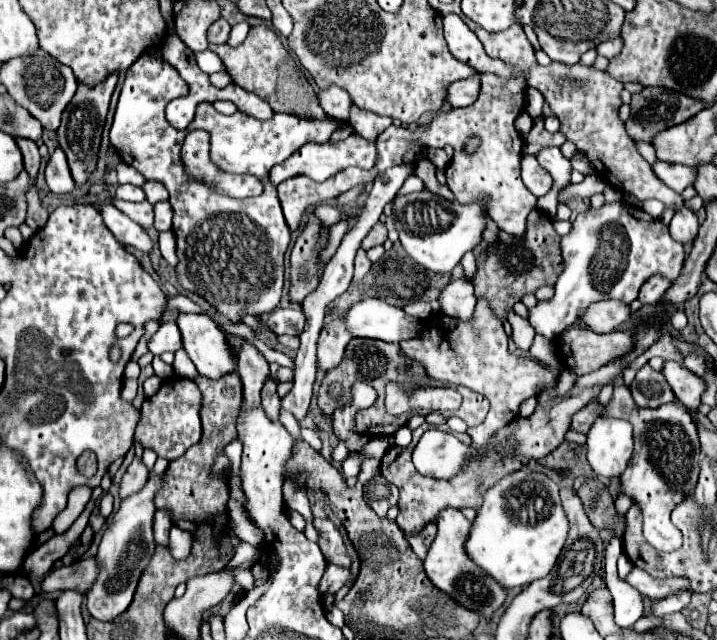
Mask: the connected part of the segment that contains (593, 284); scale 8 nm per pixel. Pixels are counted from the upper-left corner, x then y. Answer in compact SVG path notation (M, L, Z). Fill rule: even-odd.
M624 201L606 203L600 209L590 207L580 213L572 223L572 231L562 237L560 247L564 271L554 285L556 293L550 301L538 301L528 315L536 333L548 339L558 337L566 327L578 321L580 313L594 301L616 299L630 305L648 277L662 275L668 281L676 281L686 259L680 241L670 235L668 225Z

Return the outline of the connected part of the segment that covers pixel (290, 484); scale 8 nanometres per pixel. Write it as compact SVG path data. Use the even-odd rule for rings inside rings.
M286 479L284 483L284 501L290 509L302 513L302 516L306 521L313 523L314 516L310 511L310 503L308 497L306 497L306 489L296 485L292 479Z

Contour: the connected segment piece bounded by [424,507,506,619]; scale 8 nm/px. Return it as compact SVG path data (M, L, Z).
M448 507L448 509L440 511L436 525L438 525L438 533L436 533L436 537L428 549L428 555L424 559L424 569L426 569L428 579L440 591L448 593L454 601L458 601L460 605L464 605L472 611L484 613L484 617L490 619L492 611L502 605L506 591L500 585L496 585L496 581L492 581L482 569L472 565L472 561L468 559L468 555L464 551L464 541L468 537L470 521L464 519L464 515L460 511Z

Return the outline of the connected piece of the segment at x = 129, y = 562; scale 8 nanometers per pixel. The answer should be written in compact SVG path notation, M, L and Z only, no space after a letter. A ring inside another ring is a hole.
M158 459L154 465L154 475L148 479L146 487L140 493L134 493L132 497L124 499L118 513L114 513L106 537L102 537L98 547L98 563L100 563L100 575L92 589L88 591L88 611L94 619L110 621L124 613L134 597L134 589L138 585L138 579L142 575L142 569L148 565L152 553L154 553L154 537L152 537L152 519L154 519L154 493L160 489L160 475L166 471L168 461Z

